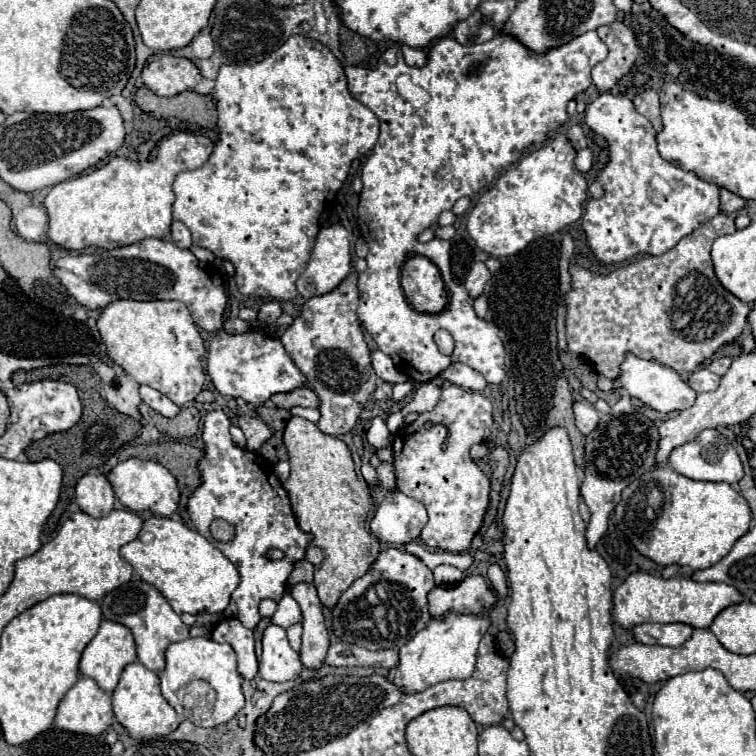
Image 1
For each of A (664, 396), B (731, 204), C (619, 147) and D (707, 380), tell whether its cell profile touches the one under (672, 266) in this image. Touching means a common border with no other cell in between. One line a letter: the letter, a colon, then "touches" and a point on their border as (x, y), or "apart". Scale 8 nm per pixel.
A: touches (647, 359)
B: touches (726, 212)
C: touches (671, 247)
D: touches (693, 371)

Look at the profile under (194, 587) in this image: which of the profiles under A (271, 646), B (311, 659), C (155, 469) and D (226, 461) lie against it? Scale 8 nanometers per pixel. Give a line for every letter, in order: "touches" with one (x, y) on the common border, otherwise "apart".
A: apart
B: apart
C: touches (159, 516)
D: touches (222, 553)

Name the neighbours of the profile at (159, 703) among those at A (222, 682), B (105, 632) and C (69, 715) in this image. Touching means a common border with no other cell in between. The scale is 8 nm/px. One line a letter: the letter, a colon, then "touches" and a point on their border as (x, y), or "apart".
A: touches (166, 699)
B: touches (120, 675)
C: touches (112, 708)

